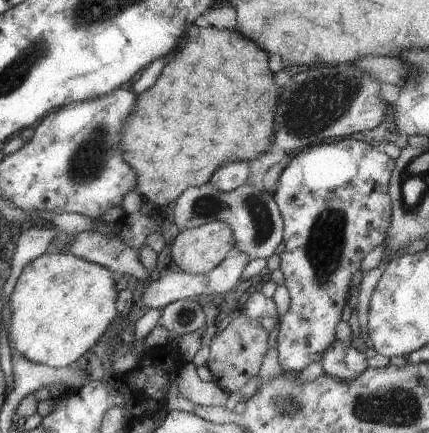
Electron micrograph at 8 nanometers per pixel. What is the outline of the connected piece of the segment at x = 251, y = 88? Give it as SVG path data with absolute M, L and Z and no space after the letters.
M200 27L196 38L192 38L191 40L185 35L181 44L184 40L186 40L184 52L180 52L180 50L176 54L173 52L171 54L172 60L166 64L166 68L163 68L160 78L156 80L156 84L152 88L148 88L146 92L142 92L142 94L136 96L136 106L124 118L122 132L120 132L122 140L120 140L119 148L122 148L122 152L124 152L122 158L134 168L136 178L138 178L134 191L138 192L144 201L154 203L159 207L172 204L188 188L204 186L212 178L214 172L220 166L226 164L226 160L228 162L232 162L232 160L249 161L254 160L258 154L264 154L270 148L270 144L272 144L272 138L270 136L274 136L272 134L272 126L274 126L274 108L276 108L276 102L278 100L276 100L274 80L272 80L272 72L268 68L268 56L266 56L266 52L260 50L260 48L256 48L248 38L240 36L238 32L216 27Z

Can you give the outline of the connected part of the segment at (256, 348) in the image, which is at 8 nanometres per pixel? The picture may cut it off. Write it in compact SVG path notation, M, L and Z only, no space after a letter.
M237 314L232 317L228 326L211 340L210 356L206 366L214 376L213 381L224 392L230 395L232 392L240 391L247 382L259 374L264 356L269 349L268 335L269 332L257 319Z

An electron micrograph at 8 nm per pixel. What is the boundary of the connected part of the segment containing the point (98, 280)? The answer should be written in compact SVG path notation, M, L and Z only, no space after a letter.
M41 254L24 266L10 296L9 344L30 362L51 367L73 364L104 335L118 314L116 277L108 268L74 254Z

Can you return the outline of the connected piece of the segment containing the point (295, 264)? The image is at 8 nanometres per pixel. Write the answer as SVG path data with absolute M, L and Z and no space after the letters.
M344 138L344 140L340 139L328 143L322 142L303 148L301 152L292 158L290 164L288 164L282 171L282 174L280 174L278 188L276 192L274 192L273 197L276 204L278 204L284 223L283 239L286 240L286 245L284 252L281 254L279 268L285 275L285 285L290 295L290 309L279 319L280 328L278 328L279 332L277 337L278 358L284 372L290 374L300 373L301 370L312 364L312 362L321 360L322 356L324 356L324 352L326 352L326 348L328 348L332 342L336 342L336 327L340 320L342 320L342 310L344 310L344 306L348 303L349 290L353 286L352 276L358 270L361 270L361 264L364 258L366 258L366 254L372 252L376 246L380 246L380 244L385 241L388 228L390 228L392 222L393 208L391 205L389 184L394 167L395 160L377 146L364 141Z

